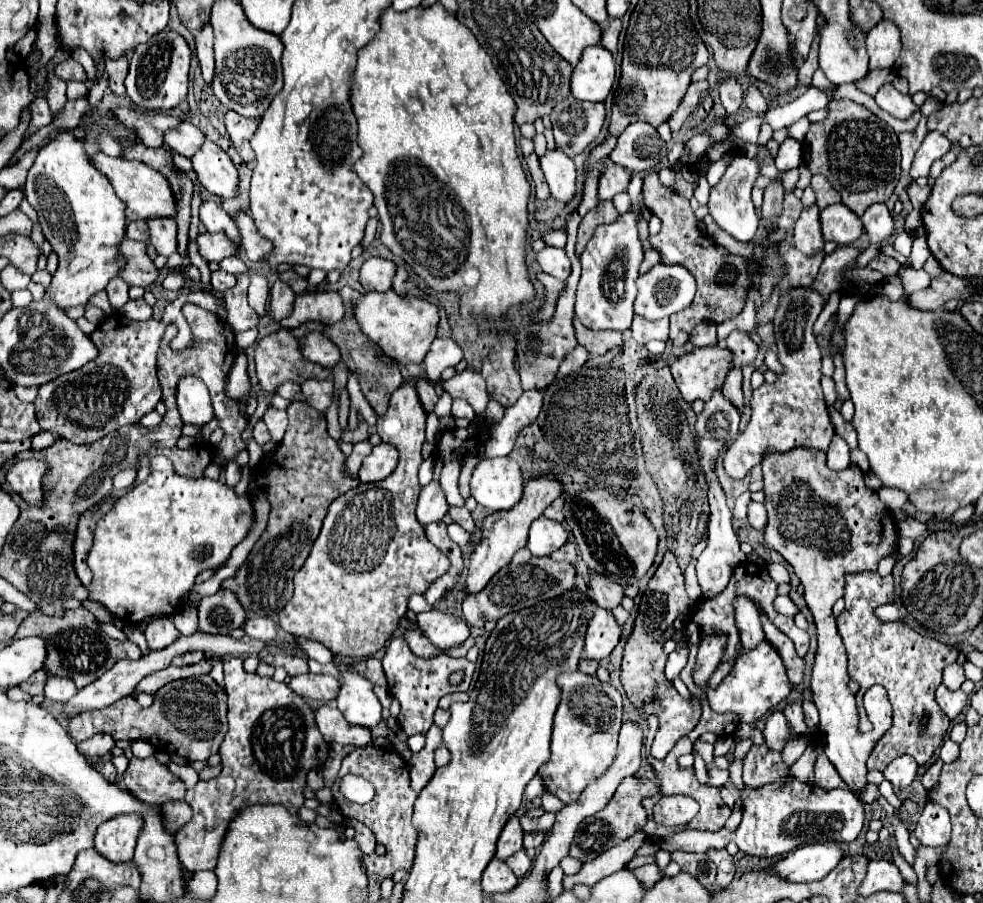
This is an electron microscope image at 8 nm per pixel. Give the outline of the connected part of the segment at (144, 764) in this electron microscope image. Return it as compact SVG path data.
M154 755L146 759L132 757L120 785L150 805L182 801L186 795L184 783L176 779Z

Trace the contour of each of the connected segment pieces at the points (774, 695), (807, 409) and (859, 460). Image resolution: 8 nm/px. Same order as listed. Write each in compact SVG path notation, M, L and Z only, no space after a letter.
M766 641L766 643L758 645L758 649L752 649L752 651L742 649L740 655L738 655L738 661L734 663L734 669L720 683L720 687L714 689L714 691L716 691L718 697L722 695L724 707L732 707L734 713L738 713L740 721L754 723L768 709L772 709L774 705L784 701L788 697L790 689L792 689L792 683L786 677L786 669L782 665L782 659L774 651L774 647Z
M796 289L790 295L782 297L780 307L774 315L774 333L776 333L776 347L778 347L778 359L784 365L784 373L778 377L778 381L774 385L762 385L758 389L754 389L750 405L752 405L752 419L746 427L744 433L740 433L736 437L736 441L730 443L730 447L724 453L724 469L730 477L734 479L742 479L756 463L762 461L764 451L776 449L776 451L788 451L792 447L798 445L808 445L812 449L822 449L826 451L826 447L830 445L830 439L834 437L834 427L832 421L826 413L826 403L824 403L824 393L822 393L822 385L820 385L820 347L812 335L812 325L818 317L818 313L822 311L824 301L822 297L818 297L818 293L814 293L812 289Z
M859 448L852 449L850 452L851 465L860 467L862 473L868 473L868 459L864 457L864 453Z

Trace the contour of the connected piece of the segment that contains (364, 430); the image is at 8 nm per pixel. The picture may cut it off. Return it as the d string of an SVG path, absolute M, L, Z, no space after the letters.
M358 415L358 428L354 432L350 432L348 430L345 430L341 434L341 440L343 442L350 442L350 443L357 443L363 440L368 439L370 436L371 429L369 427L369 424L364 420L362 415Z

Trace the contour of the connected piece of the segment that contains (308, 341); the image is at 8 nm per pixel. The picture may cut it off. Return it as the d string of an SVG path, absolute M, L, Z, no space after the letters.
M308 333L302 339L302 349L304 349L302 353L306 353L306 359L322 367L334 367L336 363L342 361L342 353L338 345L322 333Z

